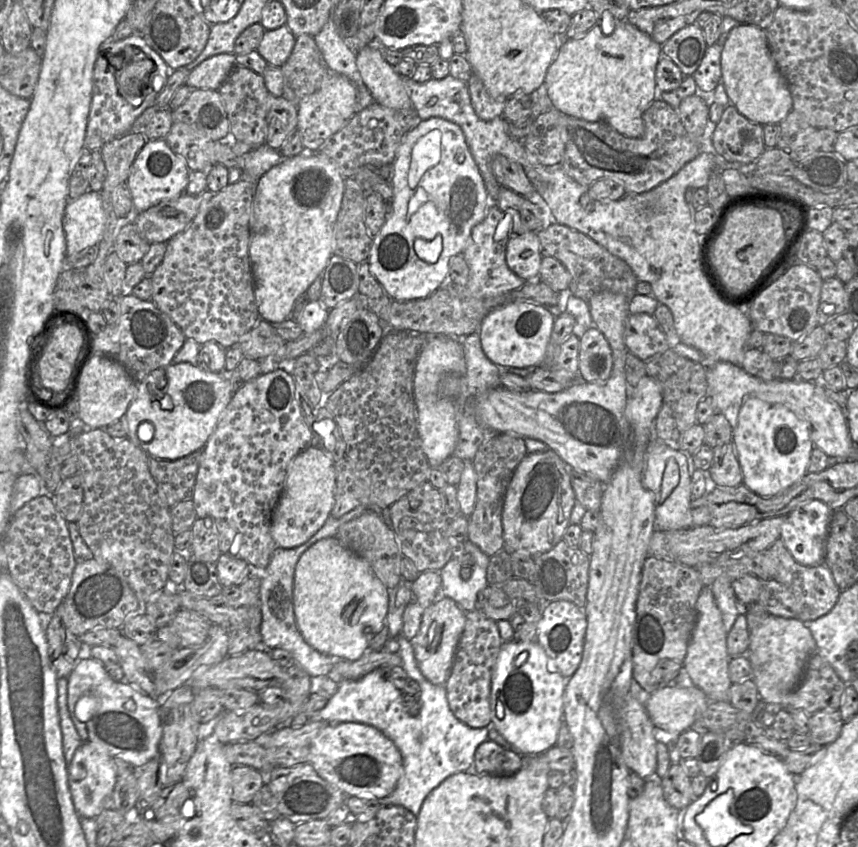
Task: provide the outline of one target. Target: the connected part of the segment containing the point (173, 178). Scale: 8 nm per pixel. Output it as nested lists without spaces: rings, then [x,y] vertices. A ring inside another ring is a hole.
[[[165,139],[147,140],[136,156],[126,181],[135,213],[141,213],[162,201],[175,199],[185,193],[189,173],[185,159],[176,155]]]

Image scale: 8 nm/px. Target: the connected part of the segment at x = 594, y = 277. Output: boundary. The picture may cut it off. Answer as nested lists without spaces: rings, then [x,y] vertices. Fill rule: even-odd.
[[[552,223],[537,232],[542,257],[550,256],[560,261],[571,275],[569,292],[587,302],[597,293],[610,291],[621,294],[629,301],[637,295],[638,279],[631,267],[619,257],[596,243],[587,235],[559,223]]]

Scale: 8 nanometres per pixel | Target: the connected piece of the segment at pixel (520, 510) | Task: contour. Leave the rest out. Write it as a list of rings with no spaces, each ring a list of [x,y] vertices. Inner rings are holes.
[[[552,449],[528,453],[515,469],[506,491],[502,512],[503,550],[526,552],[533,557],[550,551],[563,540],[575,504],[568,465],[559,455]]]

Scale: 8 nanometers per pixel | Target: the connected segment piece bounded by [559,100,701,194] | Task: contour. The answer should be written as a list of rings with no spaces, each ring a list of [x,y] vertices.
[[[655,100],[643,113],[644,135],[629,138],[618,133],[611,126],[602,122],[588,122],[567,116],[565,123],[565,153],[562,163],[565,172],[576,182],[589,186],[600,179],[612,179],[620,183],[627,194],[639,194],[650,191],[678,173],[687,163],[701,152],[701,146],[686,132],[677,110],[663,100]]]

